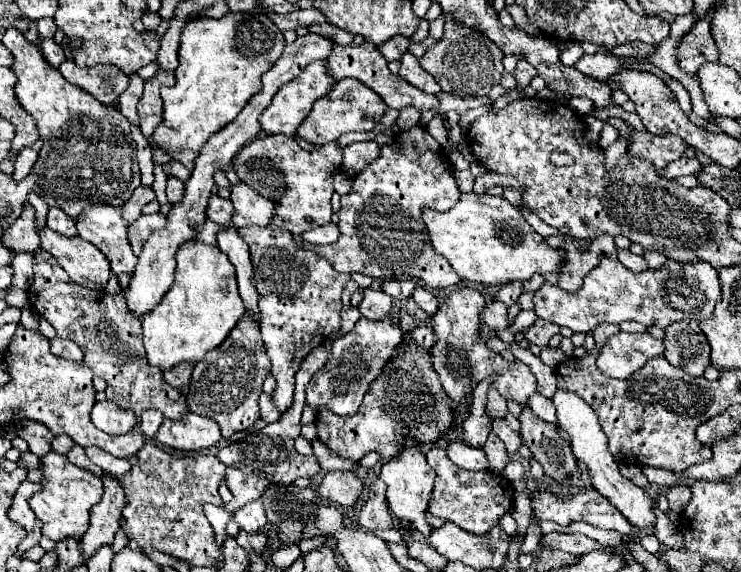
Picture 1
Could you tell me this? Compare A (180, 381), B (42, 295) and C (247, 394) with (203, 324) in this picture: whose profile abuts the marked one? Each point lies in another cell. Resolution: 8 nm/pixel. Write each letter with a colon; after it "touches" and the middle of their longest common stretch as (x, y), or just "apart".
A: touches (178, 363)
B: touches (145, 349)
C: touches (223, 340)

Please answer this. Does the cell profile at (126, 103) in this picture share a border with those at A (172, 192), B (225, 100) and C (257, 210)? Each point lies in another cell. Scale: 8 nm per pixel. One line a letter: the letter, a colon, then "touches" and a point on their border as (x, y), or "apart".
A: apart
B: apart
C: apart

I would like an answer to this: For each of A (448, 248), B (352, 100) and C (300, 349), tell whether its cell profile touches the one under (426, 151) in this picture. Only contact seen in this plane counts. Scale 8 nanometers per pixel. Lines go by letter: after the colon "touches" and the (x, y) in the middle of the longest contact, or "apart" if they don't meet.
A: touches (431, 240)
B: apart
C: touches (327, 260)

